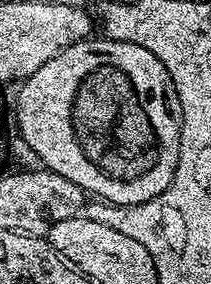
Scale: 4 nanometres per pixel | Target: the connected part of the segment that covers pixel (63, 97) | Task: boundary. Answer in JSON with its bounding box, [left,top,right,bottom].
[16,39,180,205]

